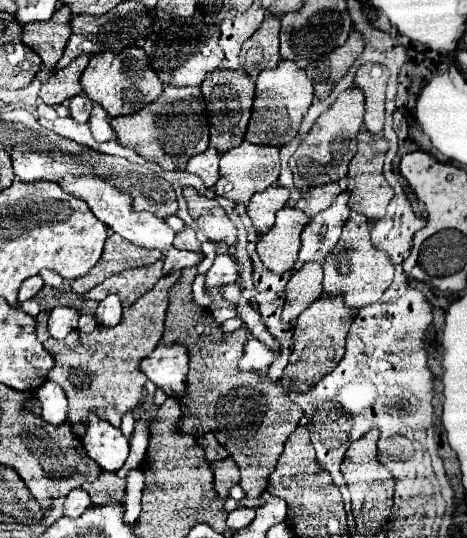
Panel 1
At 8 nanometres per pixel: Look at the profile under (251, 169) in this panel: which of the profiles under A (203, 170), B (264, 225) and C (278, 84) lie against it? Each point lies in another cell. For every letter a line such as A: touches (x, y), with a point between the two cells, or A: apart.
A: touches (219, 170)
B: touches (261, 191)
C: touches (262, 143)

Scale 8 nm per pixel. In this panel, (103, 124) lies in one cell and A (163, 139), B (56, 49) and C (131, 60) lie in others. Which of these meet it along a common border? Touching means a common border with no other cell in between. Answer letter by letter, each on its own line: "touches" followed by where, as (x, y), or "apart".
A: touches (112, 127)
B: apart
C: touches (104, 108)

